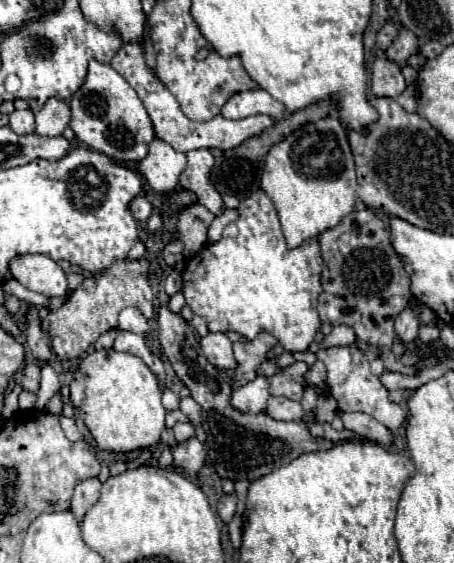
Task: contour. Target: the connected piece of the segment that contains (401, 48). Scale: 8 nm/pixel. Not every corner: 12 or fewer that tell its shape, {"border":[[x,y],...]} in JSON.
{"border":[[407,28],[387,48],[387,58],[399,66],[417,54],[417,36]]}

